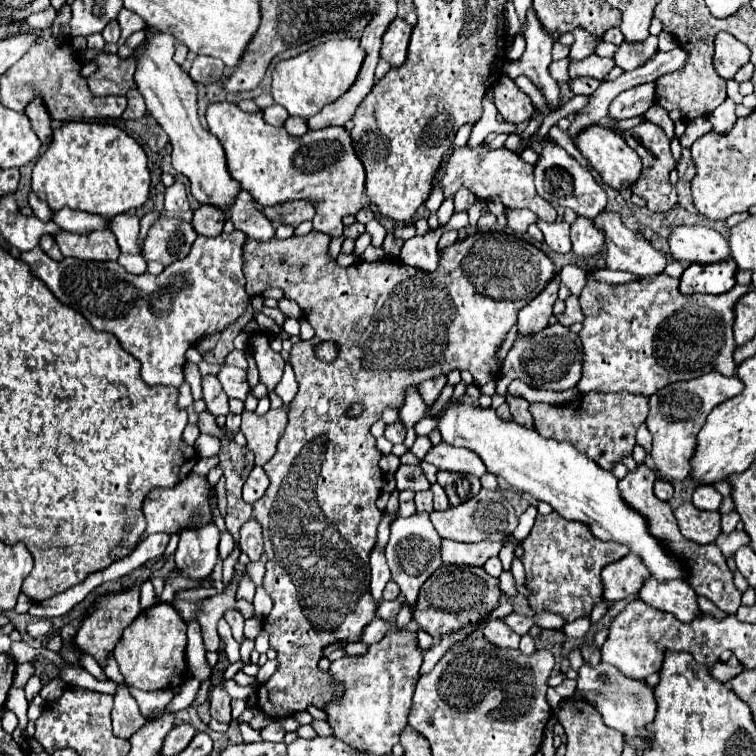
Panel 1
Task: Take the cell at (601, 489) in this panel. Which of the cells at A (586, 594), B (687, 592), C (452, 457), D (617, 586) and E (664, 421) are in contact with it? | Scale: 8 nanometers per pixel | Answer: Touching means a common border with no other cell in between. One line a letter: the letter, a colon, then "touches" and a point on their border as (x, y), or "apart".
A: touches (590, 531)
B: touches (667, 581)
C: touches (470, 450)
D: touches (642, 562)
E: apart

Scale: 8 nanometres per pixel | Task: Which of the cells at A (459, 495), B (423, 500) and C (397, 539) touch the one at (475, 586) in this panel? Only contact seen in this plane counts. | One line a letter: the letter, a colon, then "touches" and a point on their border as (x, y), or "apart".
A: apart
B: apart
C: touches (428, 577)

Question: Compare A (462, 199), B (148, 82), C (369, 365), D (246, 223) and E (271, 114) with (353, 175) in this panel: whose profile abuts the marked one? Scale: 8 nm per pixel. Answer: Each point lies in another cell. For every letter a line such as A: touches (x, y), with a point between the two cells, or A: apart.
A: apart
B: touches (225, 157)
C: touches (323, 233)
D: touches (248, 193)
E: touches (269, 122)

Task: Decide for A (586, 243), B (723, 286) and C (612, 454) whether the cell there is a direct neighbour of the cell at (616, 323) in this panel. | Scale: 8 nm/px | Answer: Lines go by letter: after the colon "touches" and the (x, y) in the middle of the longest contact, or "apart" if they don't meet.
A: apart
B: touches (702, 293)
C: touches (615, 391)

